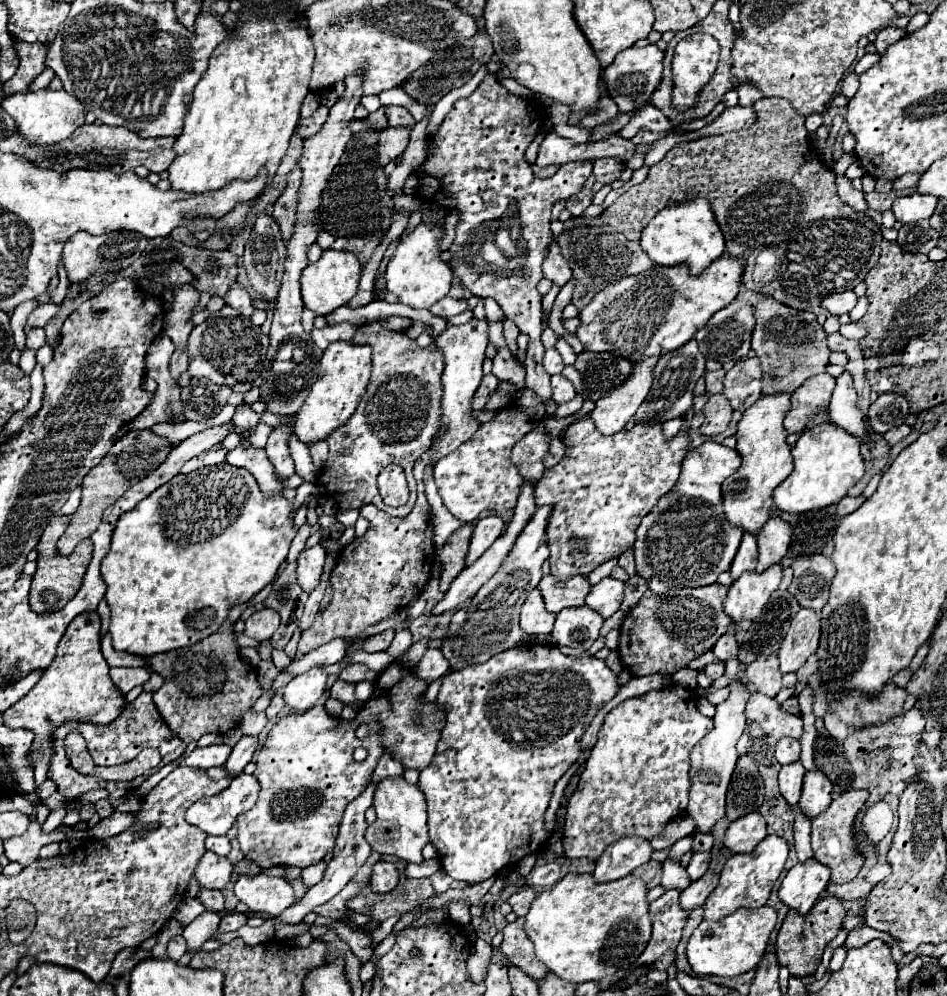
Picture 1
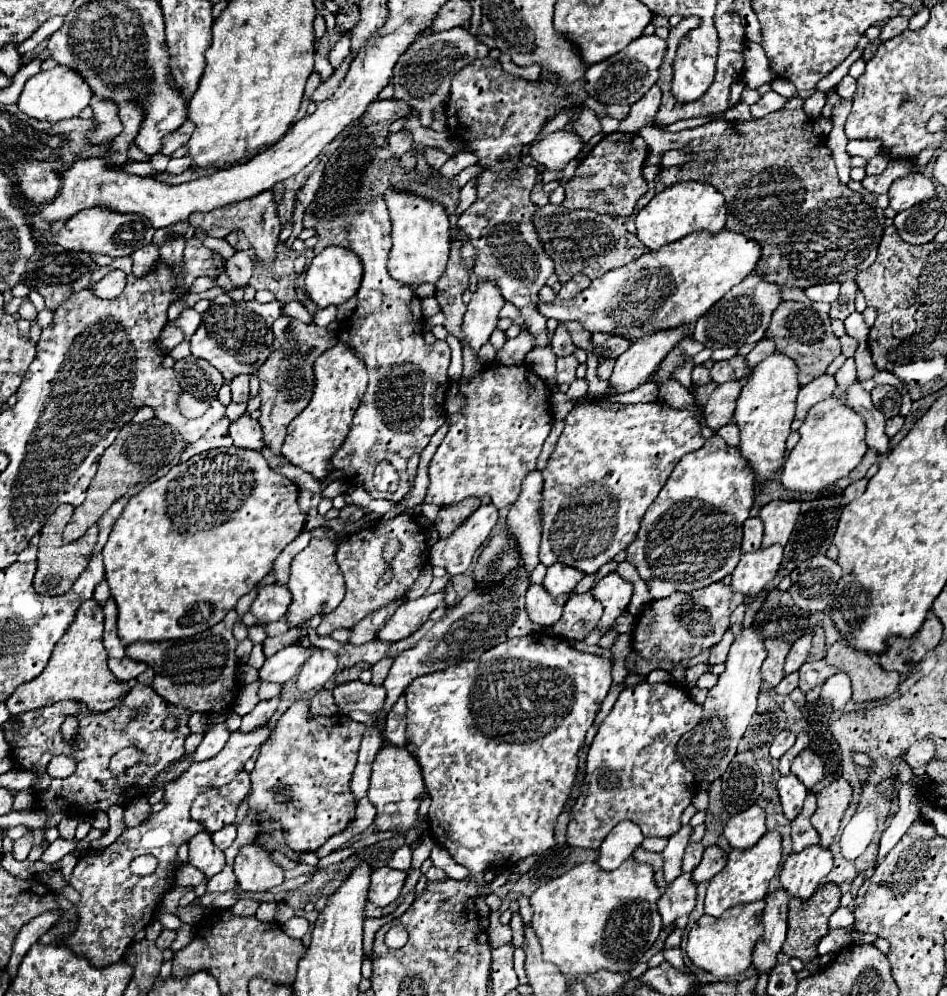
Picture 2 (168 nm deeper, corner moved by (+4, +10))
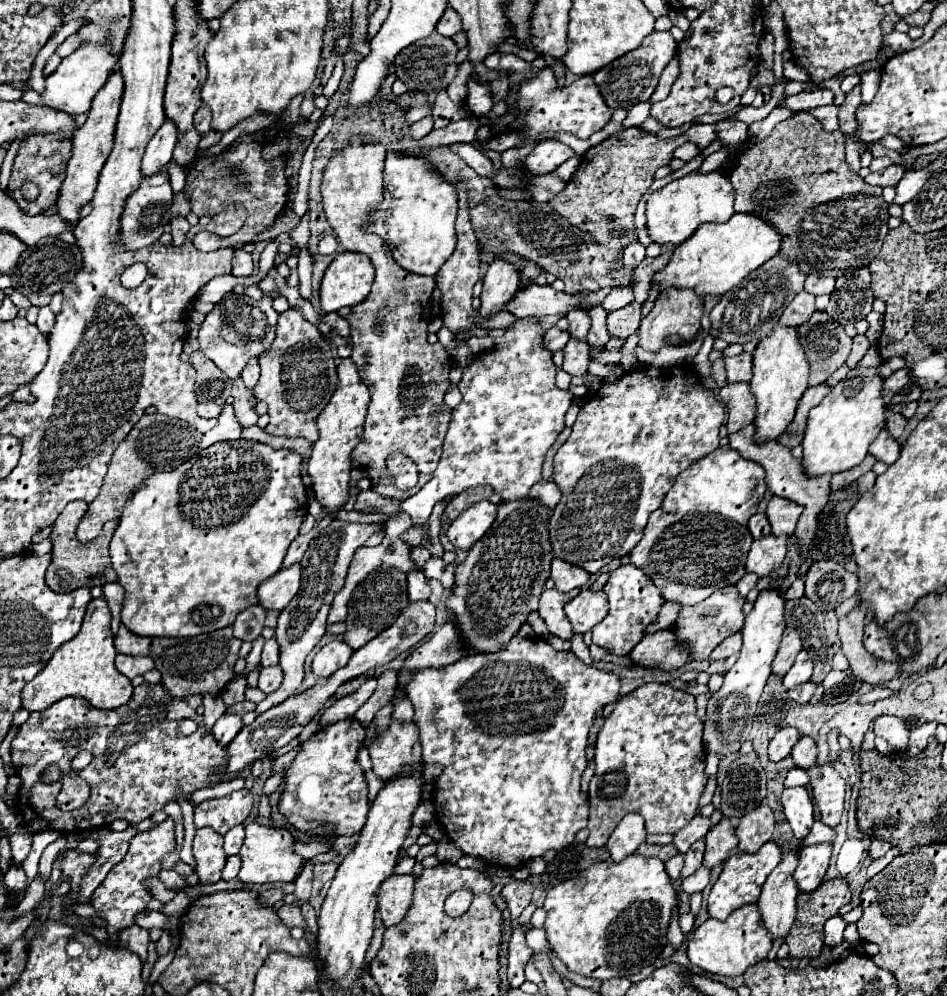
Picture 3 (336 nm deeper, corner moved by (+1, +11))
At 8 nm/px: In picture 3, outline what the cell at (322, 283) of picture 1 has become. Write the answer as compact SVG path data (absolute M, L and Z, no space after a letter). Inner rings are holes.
M341 253L325 271L321 283L321 311L331 313L367 299L375 279L373 263L363 253Z

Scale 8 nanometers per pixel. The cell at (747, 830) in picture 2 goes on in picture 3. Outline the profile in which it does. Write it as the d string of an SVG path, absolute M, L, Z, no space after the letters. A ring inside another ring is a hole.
M767 805L755 807L753 811L745 813L735 831L739 837L739 849L745 853L755 853L763 843L771 841L773 825L773 811Z

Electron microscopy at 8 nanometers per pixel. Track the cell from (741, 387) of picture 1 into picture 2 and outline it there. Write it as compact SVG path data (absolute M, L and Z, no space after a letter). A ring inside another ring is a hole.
M770 338L760 340L760 342L754 346L754 350L746 354L746 358L748 358L748 360L746 360L746 364L748 364L748 368L750 368L750 372L748 372L748 374L752 374L752 372L754 372L754 368L756 368L760 362L764 362L772 352L774 352L774 342L772 342Z

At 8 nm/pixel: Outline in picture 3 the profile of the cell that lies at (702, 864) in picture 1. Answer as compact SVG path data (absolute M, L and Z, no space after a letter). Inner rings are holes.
M699 839L691 845L691 849L685 853L685 865L681 869L681 879L689 877L693 871L697 871L703 865L703 853L705 853L705 841Z

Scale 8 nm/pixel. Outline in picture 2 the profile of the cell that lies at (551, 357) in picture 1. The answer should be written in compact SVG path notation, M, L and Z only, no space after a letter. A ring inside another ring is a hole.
M556 328L554 338L552 338L552 342L550 342L550 348L552 348L552 352L554 352L558 358L570 356L572 350L574 350L574 344L572 344L572 340L570 340L570 334L568 334L564 328Z

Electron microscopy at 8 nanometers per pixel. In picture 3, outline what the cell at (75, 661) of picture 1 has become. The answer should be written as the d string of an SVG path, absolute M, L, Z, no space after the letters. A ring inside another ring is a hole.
M103 597L91 599L83 617L81 631L69 643L63 643L53 653L45 669L29 685L25 685L25 691L21 695L23 709L43 711L65 697L83 697L95 709L117 709L129 703L133 695L133 685L125 675L121 675L115 669L117 649L113 645L113 633L109 629L109 621L111 611L107 607L107 601Z

